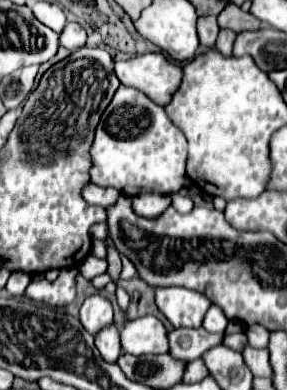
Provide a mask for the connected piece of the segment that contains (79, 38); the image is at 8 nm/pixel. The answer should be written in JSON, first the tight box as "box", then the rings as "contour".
{"box":[60,22,86,52],"contour":[[[68,22],[60,34],[60,46],[74,52],[84,44],[86,44],[86,30],[78,22]]]}

